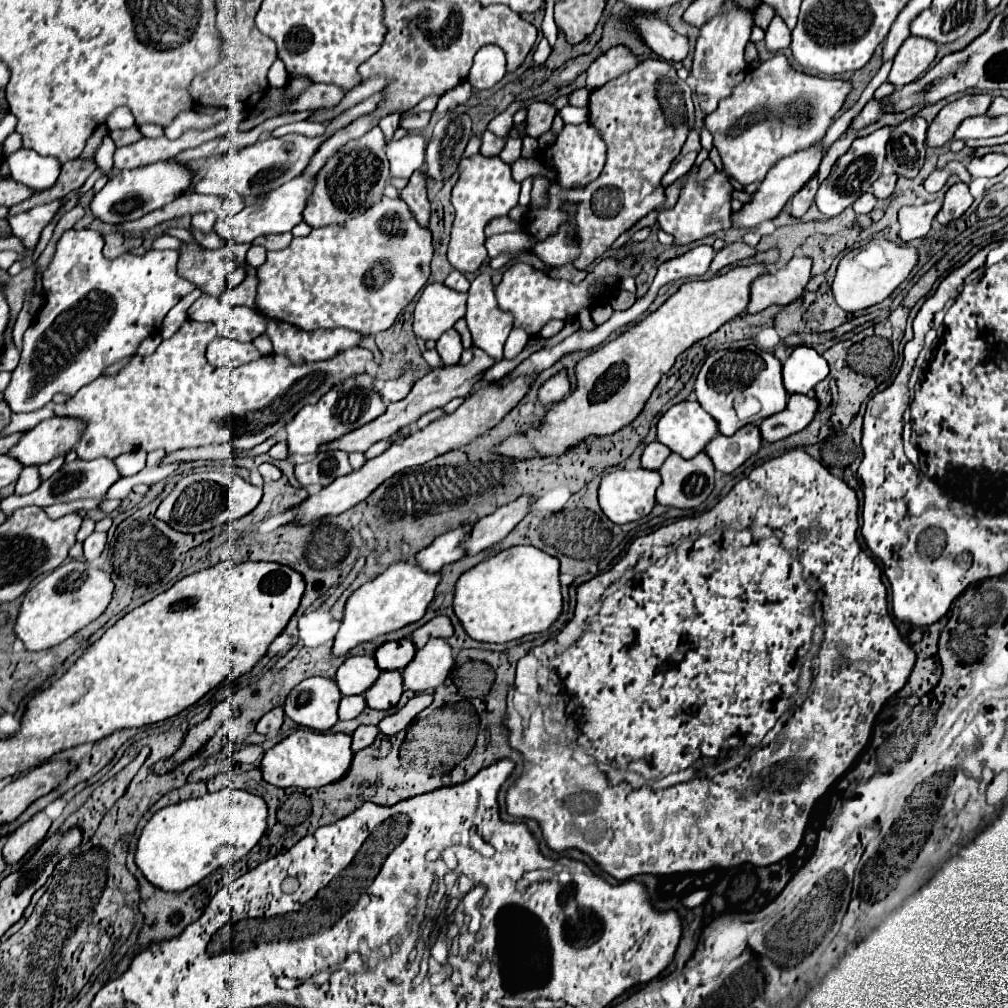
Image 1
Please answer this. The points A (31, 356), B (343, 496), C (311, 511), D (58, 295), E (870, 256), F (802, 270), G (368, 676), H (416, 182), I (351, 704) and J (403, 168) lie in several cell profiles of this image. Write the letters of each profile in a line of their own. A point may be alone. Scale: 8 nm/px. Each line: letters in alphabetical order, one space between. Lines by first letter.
A D
B C
E
F
G
H
I
J

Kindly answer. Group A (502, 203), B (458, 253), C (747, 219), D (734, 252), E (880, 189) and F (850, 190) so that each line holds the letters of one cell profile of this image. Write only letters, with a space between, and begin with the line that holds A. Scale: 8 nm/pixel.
A B
C
D
E
F

